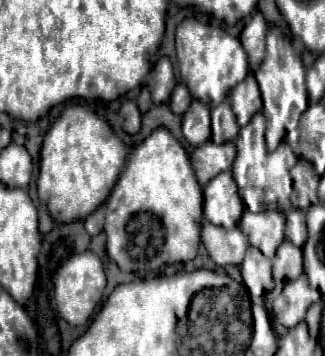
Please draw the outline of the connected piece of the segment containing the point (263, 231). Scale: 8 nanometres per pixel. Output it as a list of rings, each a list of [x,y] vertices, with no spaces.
[[[244,211],[240,227],[248,235],[250,245],[258,247],[270,259],[274,257],[278,245],[284,241],[284,213],[280,211]]]

